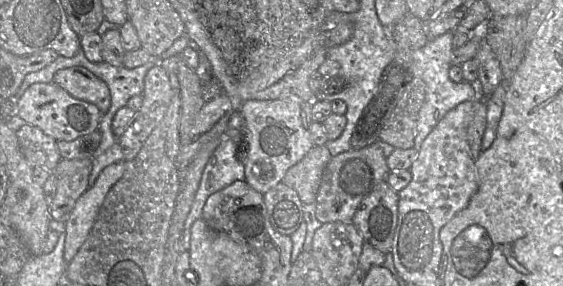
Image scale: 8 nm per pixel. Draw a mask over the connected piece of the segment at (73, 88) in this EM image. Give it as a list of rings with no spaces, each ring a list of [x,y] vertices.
[[[74,66],[57,71],[53,83],[66,90],[72,97],[97,106],[102,114],[111,104],[107,84],[82,66]]]

